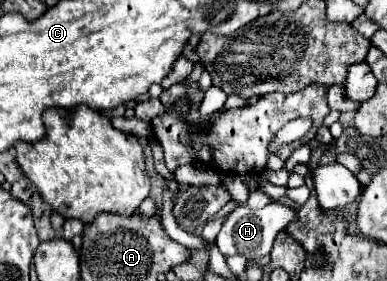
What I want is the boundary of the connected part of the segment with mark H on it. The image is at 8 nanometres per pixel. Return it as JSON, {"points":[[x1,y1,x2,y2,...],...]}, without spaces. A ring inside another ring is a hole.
{"points":[[271,202,261,210,253,210,249,206,237,206,225,220,215,244,221,250,223,256,233,256,233,254,241,254,243,258,261,258,267,256,271,252,273,240,275,236,285,230,285,226,289,222,293,222,295,214,293,210,289,210,289,206,283,206,279,202]]}

